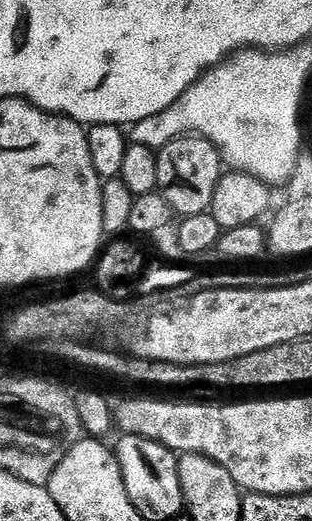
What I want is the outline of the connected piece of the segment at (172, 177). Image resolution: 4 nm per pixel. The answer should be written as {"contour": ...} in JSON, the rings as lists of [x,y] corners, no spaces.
{"contour":[[[181,136],[179,140],[171,140],[168,145],[159,149],[158,162],[158,191],[170,202],[173,213],[177,217],[207,213],[212,207],[214,186],[218,186],[222,175],[220,151],[203,136]]]}

